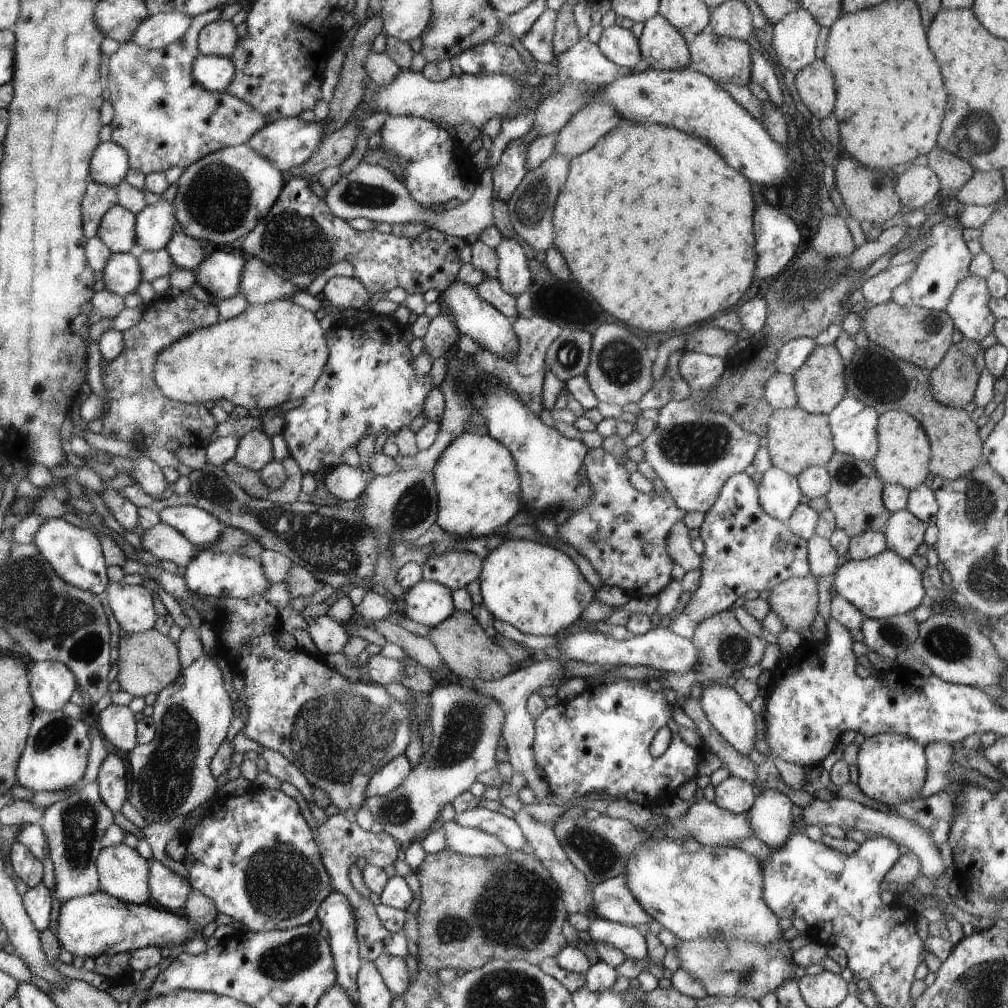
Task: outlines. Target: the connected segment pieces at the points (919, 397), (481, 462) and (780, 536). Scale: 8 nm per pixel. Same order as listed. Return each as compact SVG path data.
M870 343L868 348L857 347L852 359L844 360L844 366L845 385L852 392L852 397L877 410L880 415L885 411L902 411L919 420L931 446L929 472L932 476L956 480L986 461L981 452L983 442L978 435L976 415L970 416L964 409L939 403L930 390L930 369L921 369L900 360L883 346L874 343Z
M472 429L457 436L433 468L437 522L445 532L484 537L510 522L520 511L520 483L513 456L504 444Z
M745 472L732 475L723 485L719 492L716 502L705 513L704 521L699 528L699 536L705 544L704 552L701 556L701 583L698 590L690 597L684 611L674 621L671 622L668 629L681 637L690 639L694 634L696 627L707 618L716 613L727 611L732 604L744 596L749 590L772 590L781 582L789 578L800 578L810 575L808 562L807 540L798 538L798 535L790 532L788 523L779 521L766 514L759 503L759 494L757 486Z

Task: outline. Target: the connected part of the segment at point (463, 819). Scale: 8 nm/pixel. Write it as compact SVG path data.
M479 806L456 813L453 821L461 827L470 827L498 835L498 838L509 846L510 851L516 852L525 846L525 836L518 823L497 811Z

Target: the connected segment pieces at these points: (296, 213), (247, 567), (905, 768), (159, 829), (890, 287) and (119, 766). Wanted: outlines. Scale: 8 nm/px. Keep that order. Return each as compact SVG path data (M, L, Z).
M295 176L286 183L281 197L266 214L264 220L246 235L242 242L245 256L263 260L280 278L298 287L307 288L327 267L348 260L354 268L353 277L358 279L372 294L378 289L402 287L407 294L424 294L427 290L438 290L441 294L449 288L463 262L459 254L466 247L465 239L455 237L436 229L426 229L416 238L397 237L392 233L375 230L358 231L350 227L345 219L333 215L328 203L312 193L306 179Z
M200 549L193 558L193 561L186 565L183 576L189 591L200 597L214 597L226 599L245 599L265 593L272 585L272 581L265 574L264 564L256 558L248 558L244 555L222 554L208 549Z
M892 733L866 737L859 746L855 764L858 766L857 785L860 790L868 798L886 805L905 803L917 798L928 776L924 746L913 738Z
M187 816L182 818L174 818L170 822L155 822L148 824L142 829L143 838L147 839L152 849L153 860L158 860L164 866L168 866L183 878L188 878L188 870L184 864L174 861L166 855L165 848L167 843L174 838L183 838L179 830L184 826Z
M917 260L881 271L863 283L861 292L868 307L891 301L892 291L911 277L917 268Z
M115 752L108 753L100 765L96 777L103 803L111 811L120 811L122 802L127 800L126 764Z

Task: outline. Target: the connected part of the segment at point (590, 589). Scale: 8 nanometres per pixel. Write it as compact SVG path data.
M506 539L504 542L500 543L496 548L491 550L491 553L487 557L483 558L483 569L480 573L480 576L477 578L479 582L479 587L481 590L481 595L483 598L483 604L486 605L486 608L492 613L495 620L501 620L507 622L517 628L520 632L531 634L531 635L540 635L540 636L551 636L554 637L560 631L568 629L569 626L577 619L583 616L584 610L586 607L595 600L596 589L584 579L578 565L572 561L570 556L566 555L564 552L551 548L545 544L539 542L534 542L527 539L517 539L509 540Z

